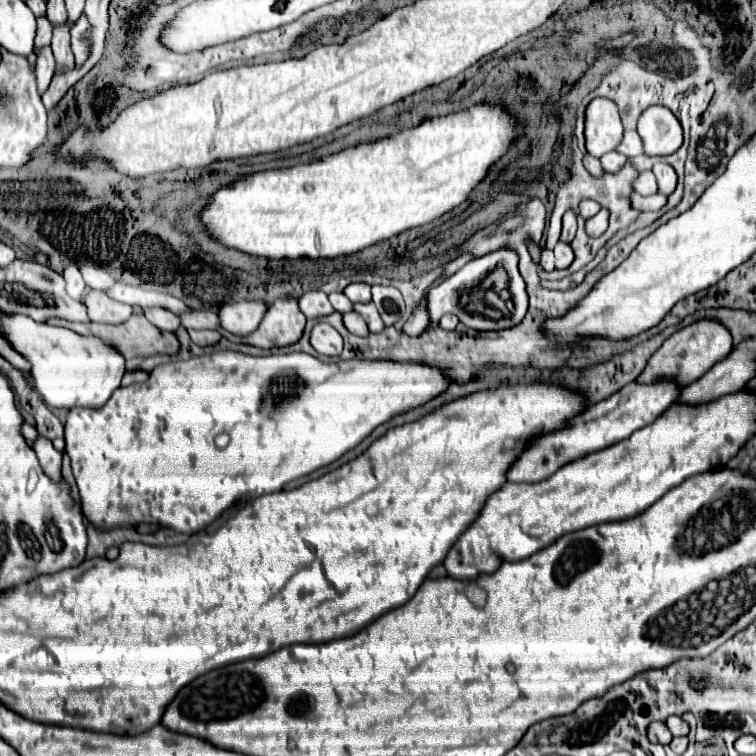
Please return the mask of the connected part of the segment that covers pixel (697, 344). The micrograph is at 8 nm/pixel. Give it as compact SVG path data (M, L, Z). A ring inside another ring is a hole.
M711 318L697 320L697 322L677 330L675 334L669 336L669 340L663 342L663 346L647 362L647 368L637 378L637 382L649 384L649 382L655 382L665 376L665 378L673 378L679 384L687 386L693 380L701 378L713 364L723 360L731 350L733 350L731 332L727 332L727 328L723 328L723 324L719 324L717 320L711 320Z

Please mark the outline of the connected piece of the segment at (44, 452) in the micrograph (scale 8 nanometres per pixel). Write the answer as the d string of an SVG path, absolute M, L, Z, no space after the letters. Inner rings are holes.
M37 436L37 440L33 442L33 450L45 470L47 476L51 476L53 480L61 478L61 452L57 452L51 444L51 440L47 440L45 436Z

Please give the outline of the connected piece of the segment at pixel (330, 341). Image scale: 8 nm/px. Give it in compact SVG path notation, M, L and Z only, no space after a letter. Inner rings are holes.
M319 322L313 326L311 330L311 338L309 338L311 346L317 350L317 354L323 354L323 356L339 356L341 354L341 348L343 348L343 338L341 334L325 324L325 322Z

